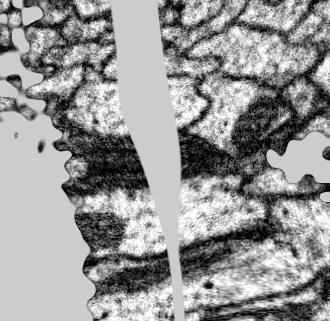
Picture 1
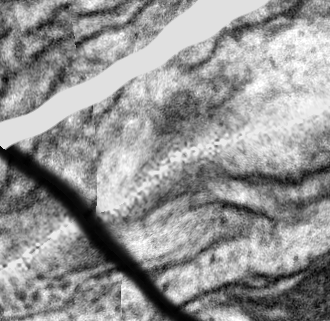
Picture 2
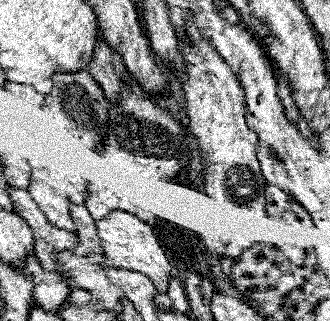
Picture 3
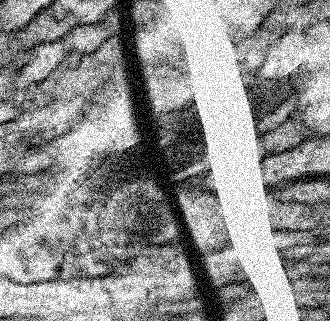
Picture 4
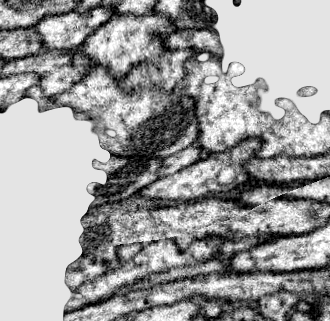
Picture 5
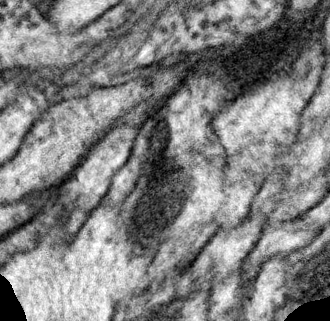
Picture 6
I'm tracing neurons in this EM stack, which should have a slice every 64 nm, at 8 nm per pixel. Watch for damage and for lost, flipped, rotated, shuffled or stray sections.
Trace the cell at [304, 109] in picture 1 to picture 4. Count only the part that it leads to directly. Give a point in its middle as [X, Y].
[285, 139]

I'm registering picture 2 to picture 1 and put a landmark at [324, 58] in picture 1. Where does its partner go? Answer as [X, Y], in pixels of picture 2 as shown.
[245, 88]

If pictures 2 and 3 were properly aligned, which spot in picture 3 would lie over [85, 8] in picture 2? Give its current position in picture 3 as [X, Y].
[19, 225]

